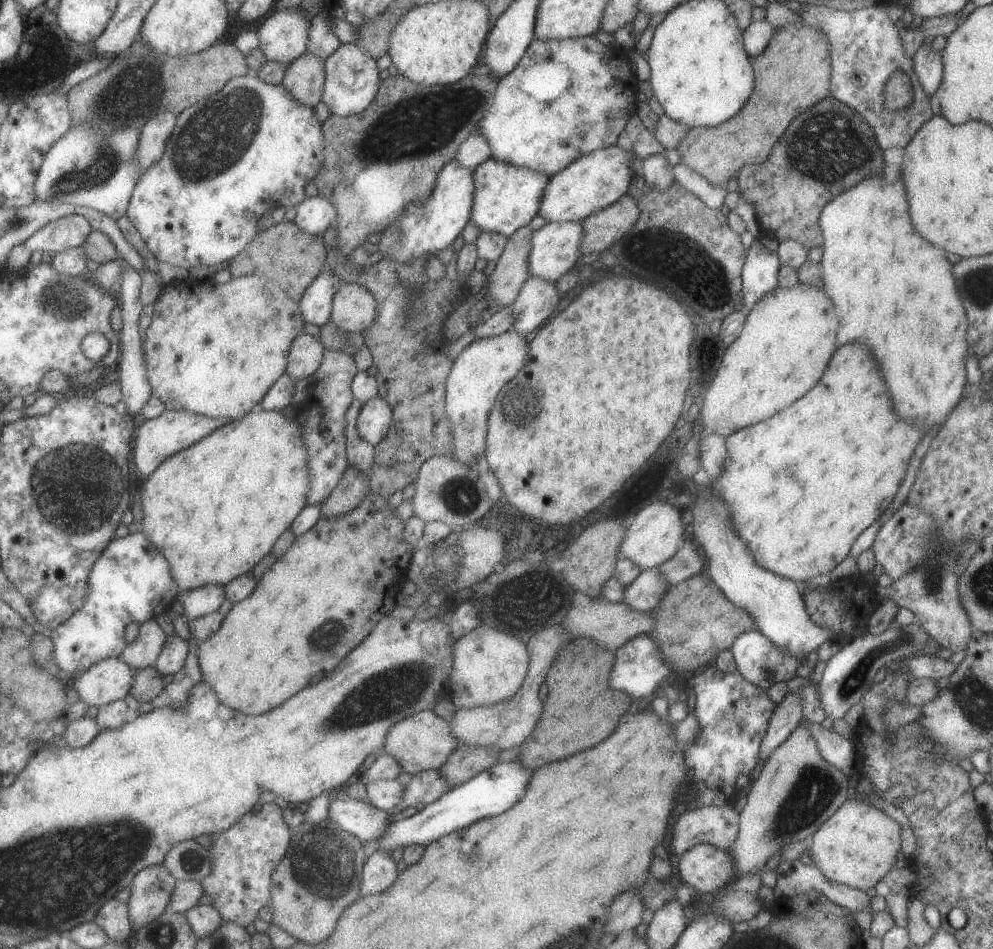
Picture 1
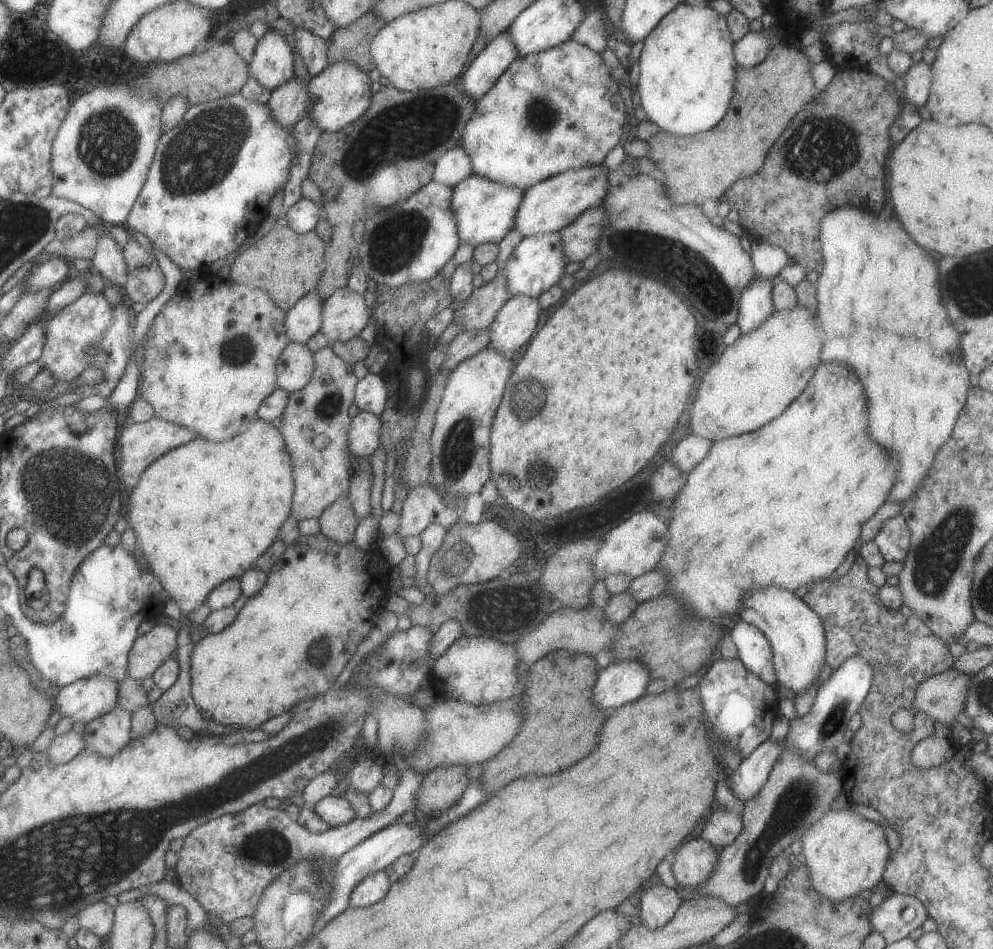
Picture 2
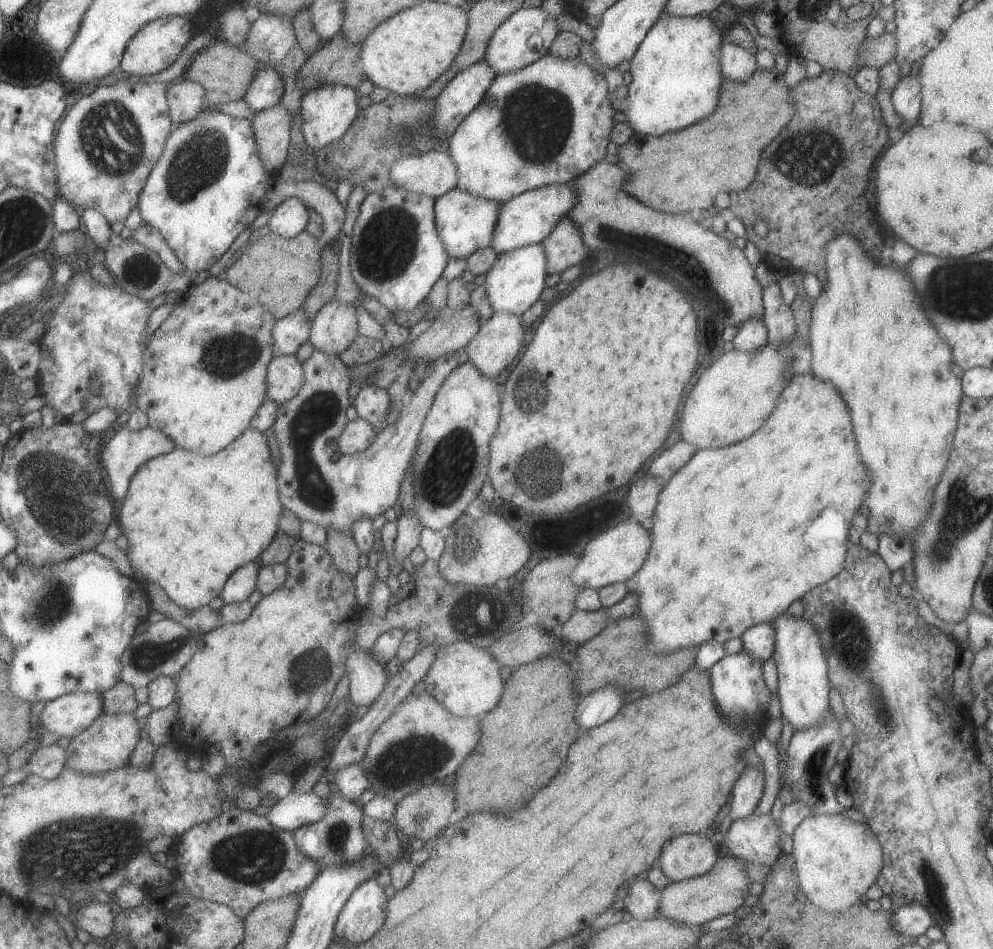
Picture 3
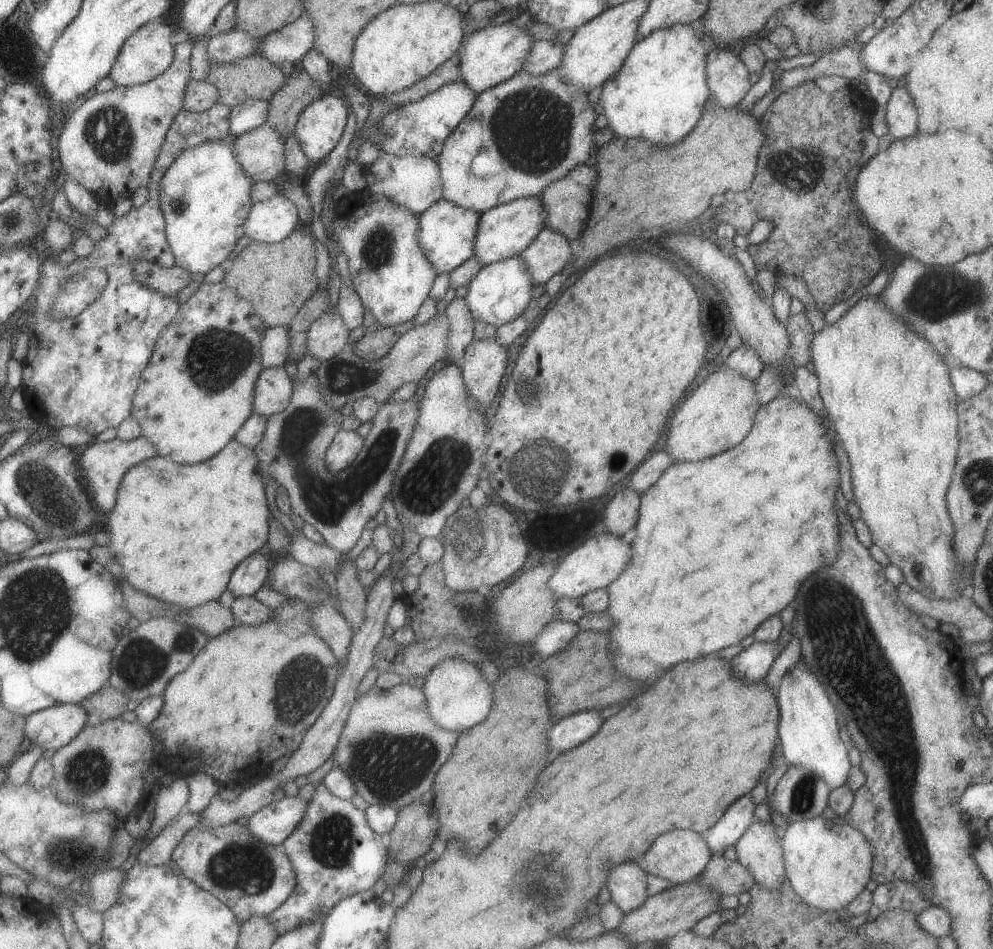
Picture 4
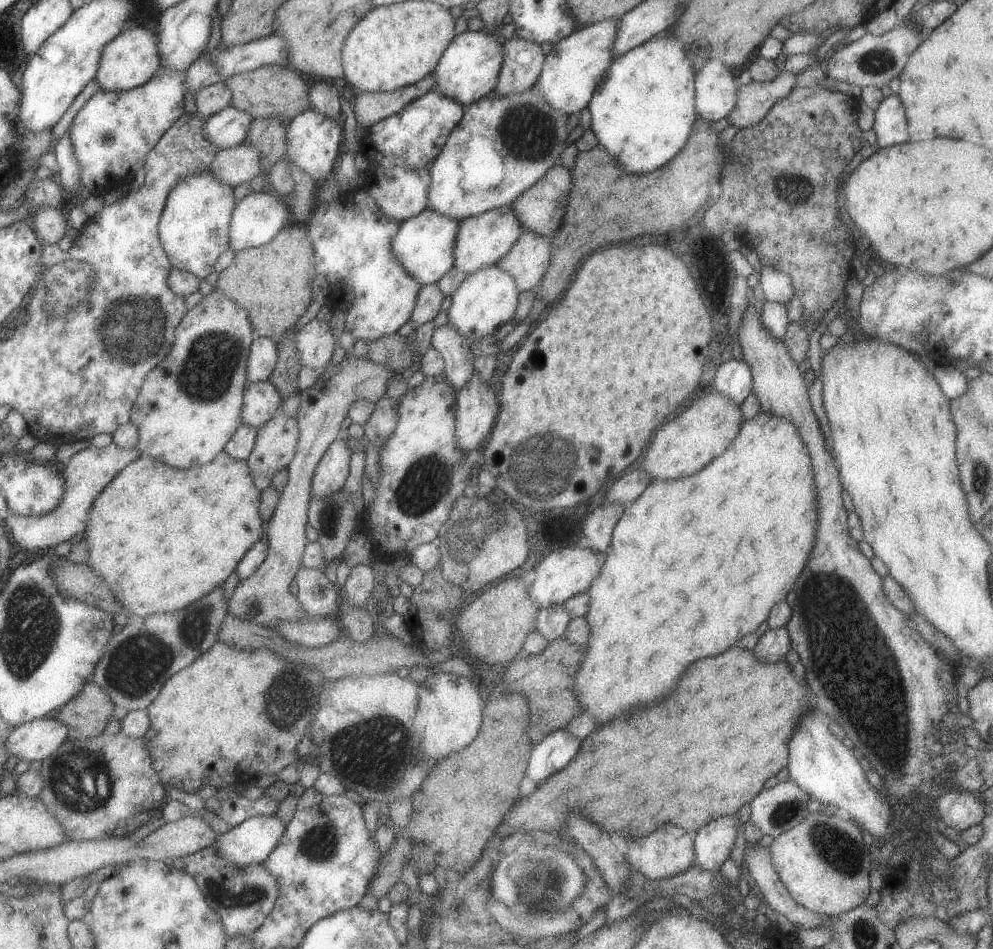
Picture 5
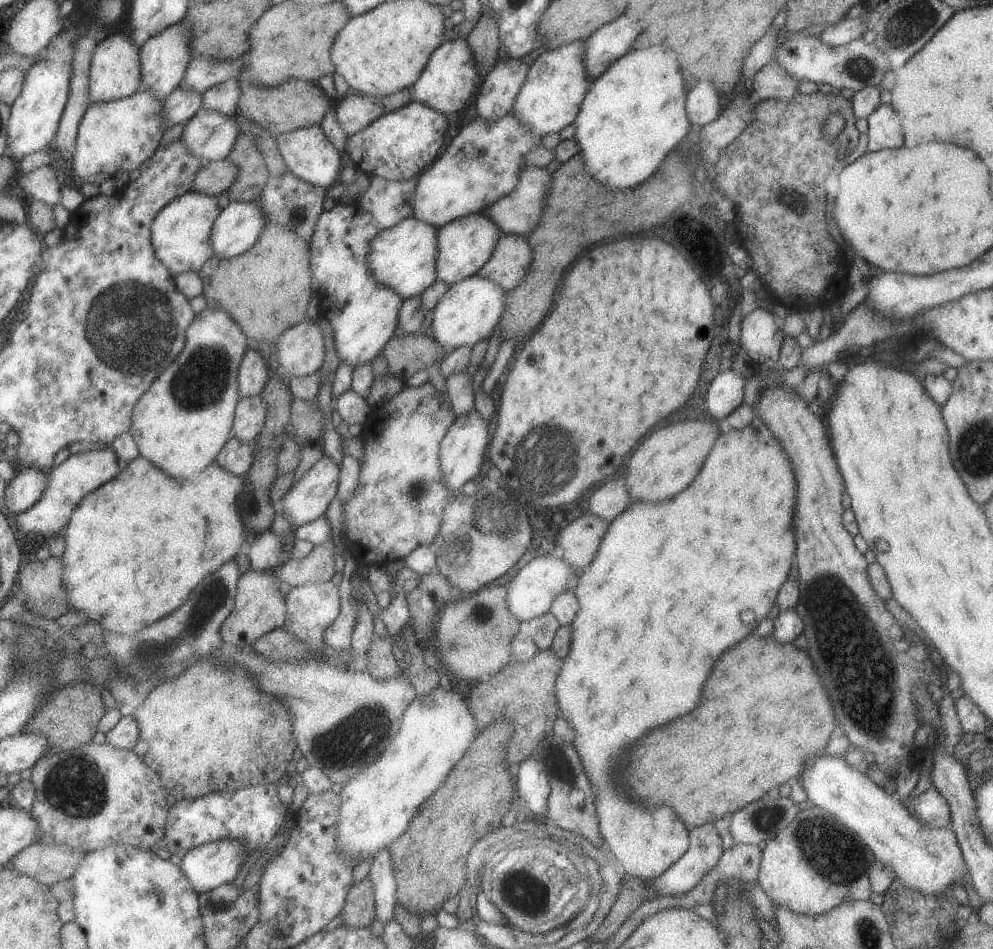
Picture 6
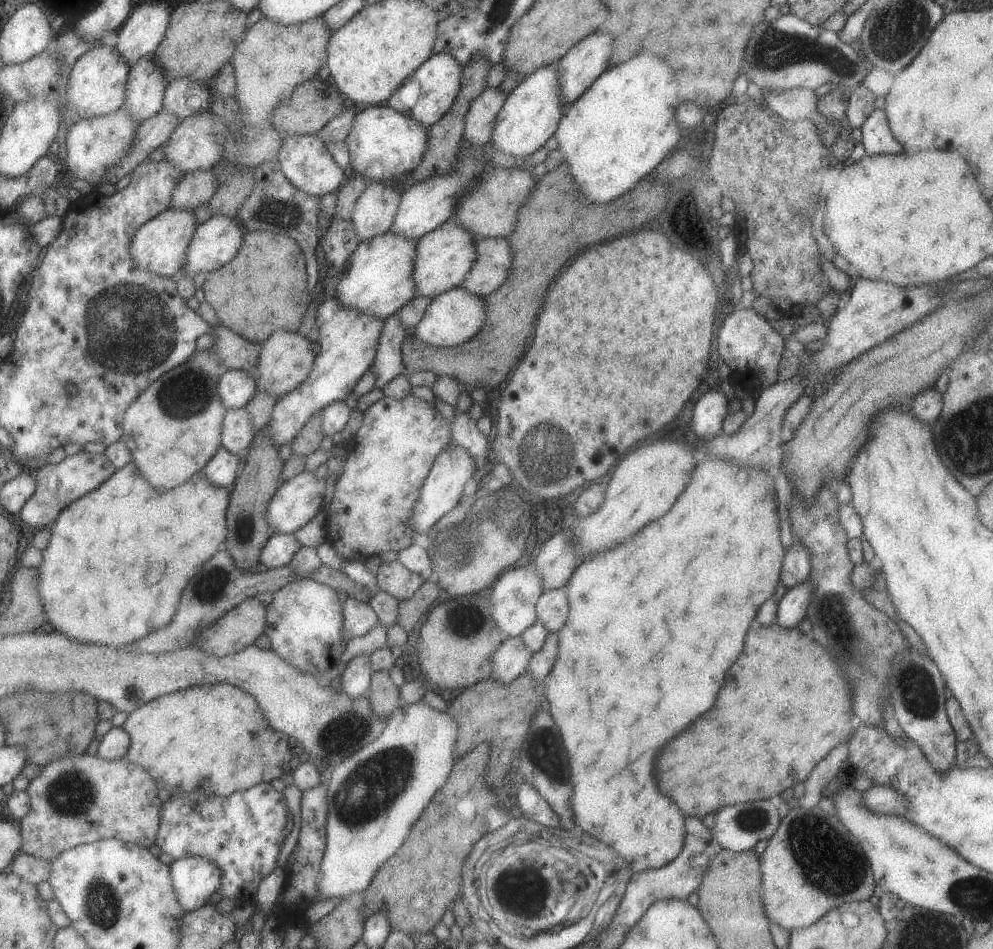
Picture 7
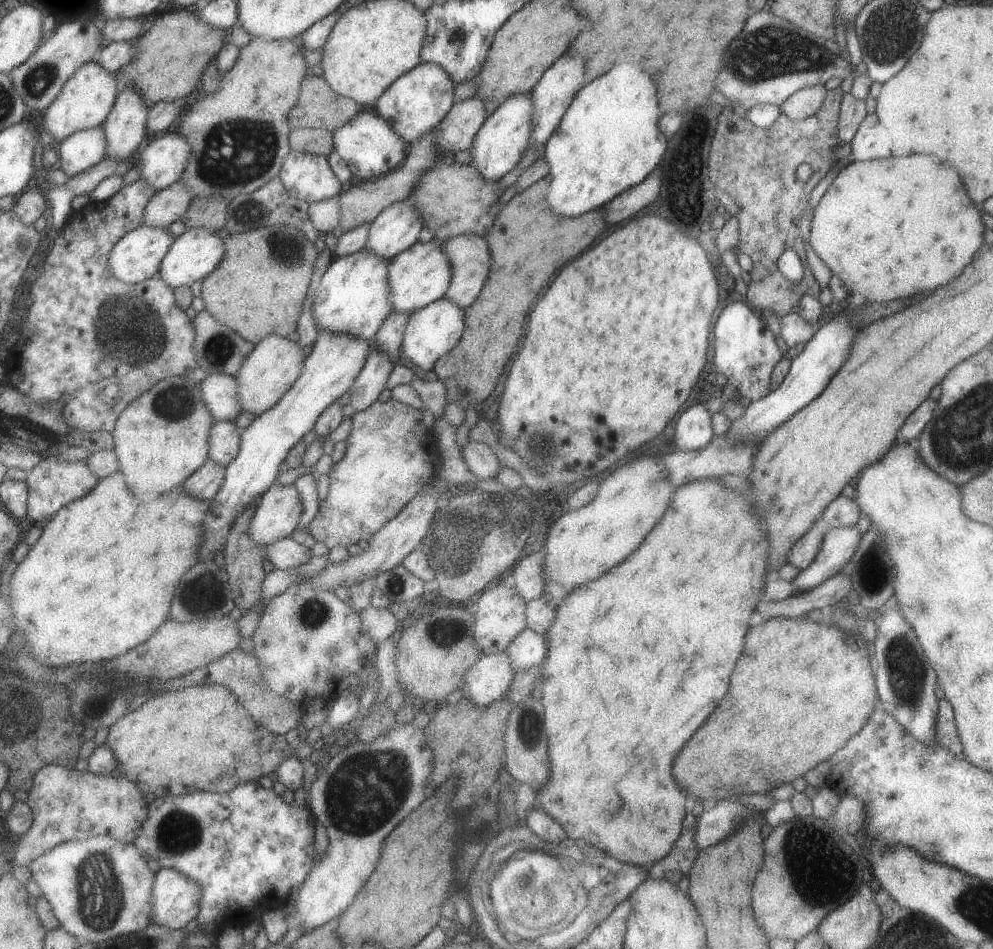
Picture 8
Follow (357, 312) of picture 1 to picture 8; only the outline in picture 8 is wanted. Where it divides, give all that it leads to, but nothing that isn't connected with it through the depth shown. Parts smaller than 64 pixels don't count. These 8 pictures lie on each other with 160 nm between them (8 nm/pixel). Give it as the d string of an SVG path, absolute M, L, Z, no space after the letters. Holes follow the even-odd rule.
M274 334L262 337L254 345L253 350L247 355L235 375L241 408L257 416L273 406L297 380L303 370L303 365L303 350L297 341Z

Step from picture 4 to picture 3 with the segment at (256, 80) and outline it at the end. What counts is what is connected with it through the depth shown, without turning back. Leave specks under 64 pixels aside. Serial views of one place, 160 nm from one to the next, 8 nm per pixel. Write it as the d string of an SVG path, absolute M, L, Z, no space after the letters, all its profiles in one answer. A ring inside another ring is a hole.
M218 38L194 53L194 58L191 63L187 63L182 77L203 87L205 105L217 106L243 98L258 64L259 62L245 50L240 50Z

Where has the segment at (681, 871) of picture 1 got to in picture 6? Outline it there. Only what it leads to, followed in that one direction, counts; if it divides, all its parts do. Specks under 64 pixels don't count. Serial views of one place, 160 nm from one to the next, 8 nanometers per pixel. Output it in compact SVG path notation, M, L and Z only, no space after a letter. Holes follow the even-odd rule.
M753 408L753 419L741 430L731 430L724 428L711 444L711 450L707 454L707 460L703 462L699 470L699 476L679 494L663 502L632 502L624 512L621 512L611 523L607 524L605 535L597 548L597 556L591 562L589 568L585 568L575 581L575 586L571 590L577 600L578 608L575 619L570 623L571 643L569 644L569 654L562 661L561 668L557 672L555 680L555 700L559 702L559 710L563 718L575 726L575 740L573 744L577 746L577 752L581 756L583 768L589 776L591 786L597 790L597 820L599 820L599 834L607 842L605 849L610 858L616 859L620 864L623 874L635 876L635 878L649 879L659 876L665 872L669 866L672 866L688 848L688 828L679 822L679 818L673 814L669 808L657 808L655 812L645 812L643 808L635 806L633 802L625 800L621 790L615 786L613 780L613 760L621 754L621 750L643 736L649 728L655 728L659 724L665 724L677 716L687 714L697 698L699 690L703 686L705 676L711 670L711 664L717 660L717 656L741 642L749 632L755 630L761 618L767 616L771 610L771 604L774 603L779 586L788 578L791 563L795 556L795 536L793 536L793 510L795 510L795 478L793 478L793 468L789 466L783 454L783 448L775 440L775 436L767 429L765 422L759 416L759 410ZM743 610L755 612L753 622L743 622L739 614Z

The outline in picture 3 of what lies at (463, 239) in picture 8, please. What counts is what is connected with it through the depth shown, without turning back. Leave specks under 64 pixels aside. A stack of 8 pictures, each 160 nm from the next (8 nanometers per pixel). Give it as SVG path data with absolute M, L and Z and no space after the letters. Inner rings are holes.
M565 215L541 242L548 274L562 273L569 266L581 264L588 248L583 244L580 228Z

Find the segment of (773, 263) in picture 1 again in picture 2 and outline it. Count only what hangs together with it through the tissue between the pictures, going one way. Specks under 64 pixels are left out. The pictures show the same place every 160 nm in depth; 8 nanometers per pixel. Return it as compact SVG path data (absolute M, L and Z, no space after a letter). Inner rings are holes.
M755 277L751 284L747 284L747 290L739 298L737 329L740 335L747 334L761 326L771 314L773 314L773 304L771 304L772 280Z

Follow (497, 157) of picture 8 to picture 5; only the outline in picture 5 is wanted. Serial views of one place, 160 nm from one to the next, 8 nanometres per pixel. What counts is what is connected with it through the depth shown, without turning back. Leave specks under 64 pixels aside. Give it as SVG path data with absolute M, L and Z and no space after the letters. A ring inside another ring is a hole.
M609 18L591 26L576 29L566 38L553 44L545 54L543 69L539 72L533 88L541 94L543 102L559 114L572 115L587 107L591 94L601 82L605 70L615 58L611 54L611 42L617 32L619 18Z

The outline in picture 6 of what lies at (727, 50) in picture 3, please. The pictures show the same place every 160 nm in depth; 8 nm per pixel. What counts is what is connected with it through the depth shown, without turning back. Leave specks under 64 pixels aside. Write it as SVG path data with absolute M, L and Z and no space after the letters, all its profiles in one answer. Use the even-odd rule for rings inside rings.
M705 78L699 80L689 92L687 92L687 120L690 124L701 127L715 121L718 118L718 91L715 86Z

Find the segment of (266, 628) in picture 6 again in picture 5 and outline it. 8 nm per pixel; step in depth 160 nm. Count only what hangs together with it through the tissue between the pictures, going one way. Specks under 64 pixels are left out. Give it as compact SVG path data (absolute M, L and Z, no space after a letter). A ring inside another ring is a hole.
M349 354L338 364L327 364L318 372L319 378L310 388L299 391L297 422L297 442L295 454L287 467L287 484L281 492L271 518L264 524L264 535L268 548L266 560L247 578L239 579L229 598L228 613L239 620L250 621L263 627L273 622L306 620L309 617L299 608L296 596L289 592L289 583L300 568L301 554L308 541L305 537L309 488L316 465L325 450L335 440L342 437L341 422L347 415L349 406L355 400L369 400L375 403L387 392L387 382L398 376L387 366L375 364L366 358L356 358Z

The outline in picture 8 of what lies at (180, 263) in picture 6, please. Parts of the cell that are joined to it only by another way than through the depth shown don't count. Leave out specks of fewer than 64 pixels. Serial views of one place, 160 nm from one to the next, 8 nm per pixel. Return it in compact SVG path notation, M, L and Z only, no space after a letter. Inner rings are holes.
M143 223L127 236L124 236L111 253L110 265L113 274L126 283L133 284L158 276L163 257L166 256L167 250L170 249L176 239L167 228L168 226L155 227Z

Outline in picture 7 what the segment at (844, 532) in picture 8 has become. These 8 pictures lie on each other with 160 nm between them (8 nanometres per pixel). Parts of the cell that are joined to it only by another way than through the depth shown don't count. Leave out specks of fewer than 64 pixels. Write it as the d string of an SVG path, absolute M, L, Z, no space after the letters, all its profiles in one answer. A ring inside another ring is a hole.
M807 578L785 591L776 608L776 623L780 627L792 629L805 618L811 589L812 586Z

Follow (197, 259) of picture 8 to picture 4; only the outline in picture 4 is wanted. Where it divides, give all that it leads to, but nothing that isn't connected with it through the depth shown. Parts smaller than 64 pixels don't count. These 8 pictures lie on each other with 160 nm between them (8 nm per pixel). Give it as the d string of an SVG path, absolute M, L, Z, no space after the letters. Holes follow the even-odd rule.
M285 193L273 194L261 202L252 202L249 214L243 222L243 236L259 244L279 243L285 239L298 225L298 215L295 206L288 200Z

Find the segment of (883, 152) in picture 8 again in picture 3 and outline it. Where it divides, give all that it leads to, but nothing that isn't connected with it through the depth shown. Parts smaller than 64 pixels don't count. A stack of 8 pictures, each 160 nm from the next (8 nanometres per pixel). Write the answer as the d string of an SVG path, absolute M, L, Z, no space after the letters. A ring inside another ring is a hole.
M908 74L901 77L897 81L895 88L891 91L890 97L894 111L898 114L898 117L901 117L904 122L913 122L916 120L915 123L917 123L922 103L920 82L918 81L917 76Z

